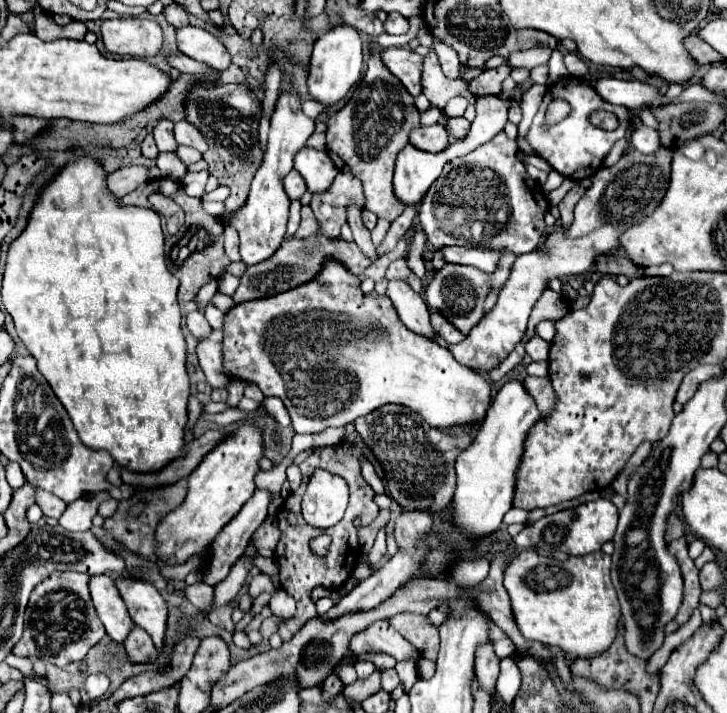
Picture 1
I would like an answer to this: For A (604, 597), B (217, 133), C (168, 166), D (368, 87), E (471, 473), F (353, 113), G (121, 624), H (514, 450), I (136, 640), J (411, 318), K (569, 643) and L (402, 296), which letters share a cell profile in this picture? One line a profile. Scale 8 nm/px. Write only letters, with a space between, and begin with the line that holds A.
A K
B
C
D F
E H
G
I
J L

